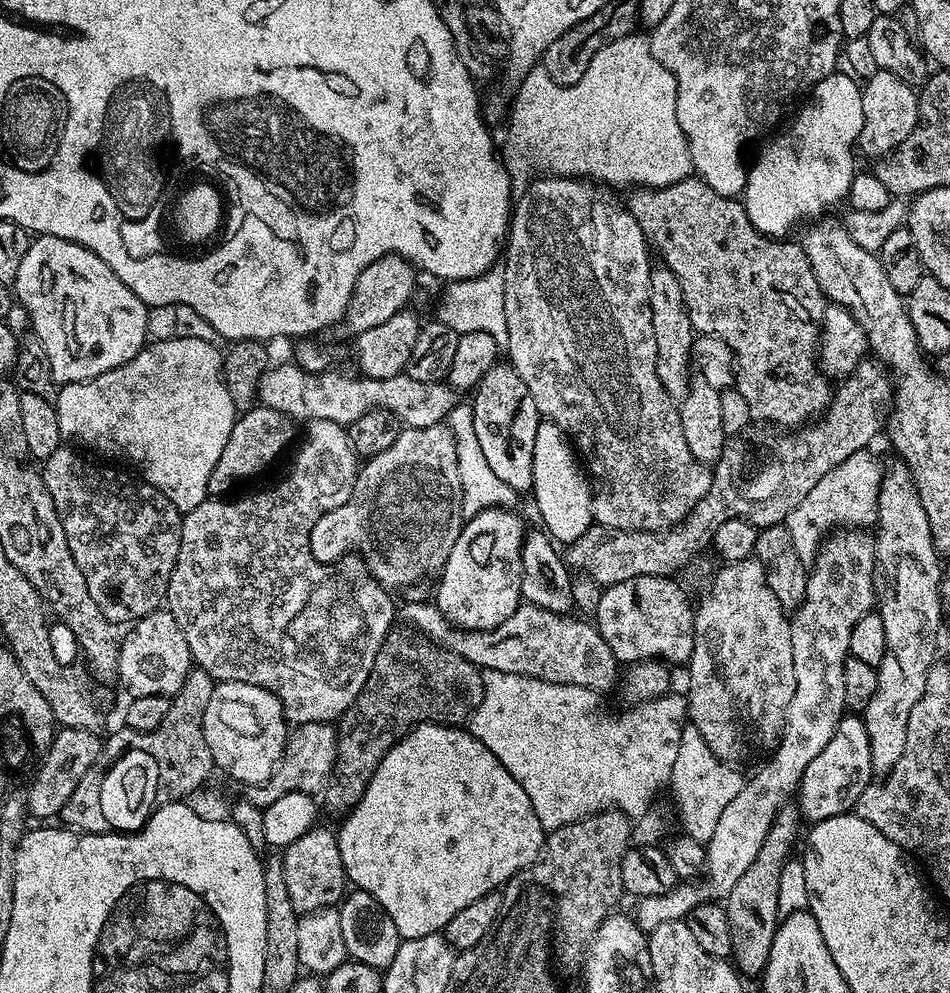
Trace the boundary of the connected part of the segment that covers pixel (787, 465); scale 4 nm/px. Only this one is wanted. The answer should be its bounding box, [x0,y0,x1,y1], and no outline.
[566,358,894,586]

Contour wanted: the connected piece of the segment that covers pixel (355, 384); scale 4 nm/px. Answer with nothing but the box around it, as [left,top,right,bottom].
[259,362,458,428]

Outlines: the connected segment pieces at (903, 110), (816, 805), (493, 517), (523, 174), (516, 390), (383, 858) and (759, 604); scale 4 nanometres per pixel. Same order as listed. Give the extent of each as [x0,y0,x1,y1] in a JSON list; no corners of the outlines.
[[858,70,920,158],[798,714,874,822],[434,508,526,630],[498,35,693,189],[470,362,542,494],[336,722,545,940],[686,560,796,762]]

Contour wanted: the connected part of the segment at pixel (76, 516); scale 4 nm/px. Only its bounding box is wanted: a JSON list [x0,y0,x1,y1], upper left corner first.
[42,446,182,626]

